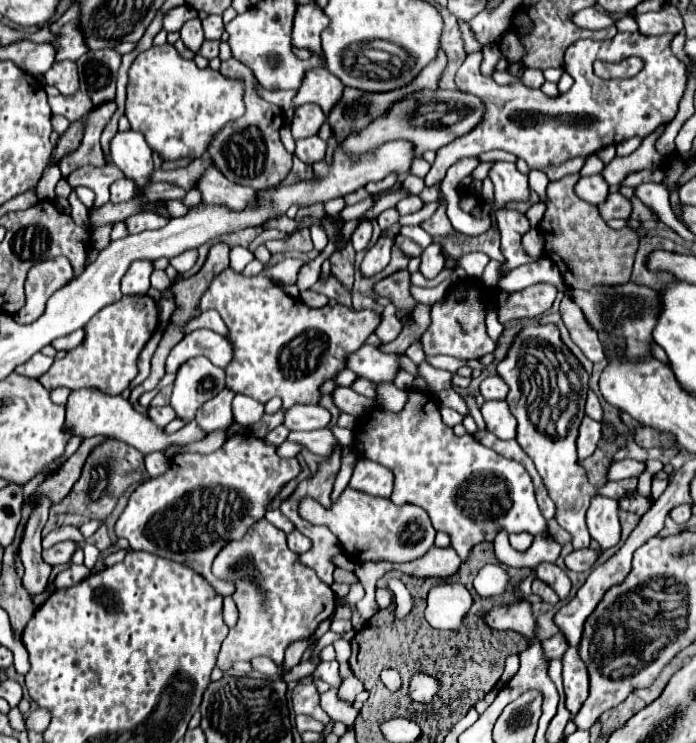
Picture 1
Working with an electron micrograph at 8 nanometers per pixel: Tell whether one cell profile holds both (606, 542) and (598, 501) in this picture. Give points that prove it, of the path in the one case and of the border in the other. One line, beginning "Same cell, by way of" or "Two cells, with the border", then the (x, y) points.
Same cell, by way of (604, 536), (606, 509)

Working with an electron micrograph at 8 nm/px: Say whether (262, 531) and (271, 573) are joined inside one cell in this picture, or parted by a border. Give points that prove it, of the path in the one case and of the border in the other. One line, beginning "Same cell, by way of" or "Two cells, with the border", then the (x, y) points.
Same cell, by way of (263, 569)

